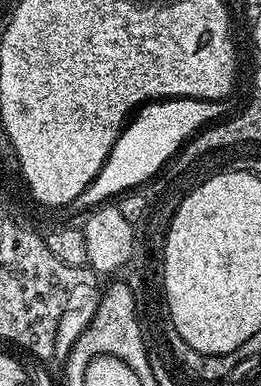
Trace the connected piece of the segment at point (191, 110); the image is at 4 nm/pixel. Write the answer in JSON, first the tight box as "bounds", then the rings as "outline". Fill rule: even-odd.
{"bounds":[69,99,233,214],"outline":[[[169,99],[145,104],[121,132],[94,181],[69,204],[69,210],[83,214],[149,182],[192,136],[227,116],[233,107],[233,102],[228,99]]]}

